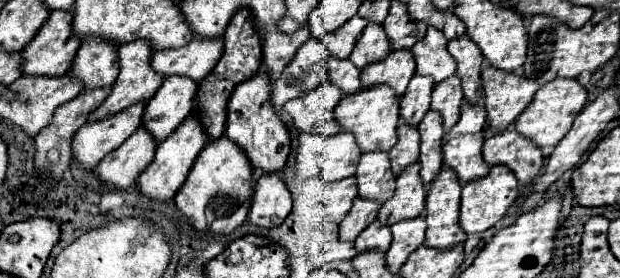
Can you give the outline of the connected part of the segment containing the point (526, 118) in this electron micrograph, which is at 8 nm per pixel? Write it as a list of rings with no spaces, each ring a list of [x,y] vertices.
[[[559,77],[559,79],[543,85],[535,93],[531,105],[525,109],[525,113],[519,115],[519,121],[515,121],[515,129],[521,135],[535,141],[539,147],[555,147],[565,137],[565,133],[569,133],[575,117],[581,113],[585,103],[587,103],[585,87],[581,87],[577,79]]]

